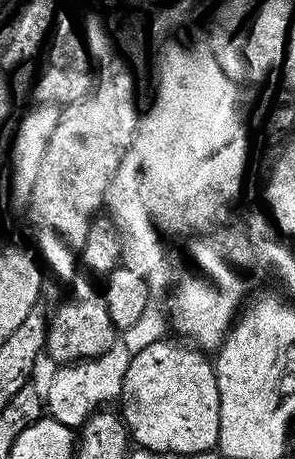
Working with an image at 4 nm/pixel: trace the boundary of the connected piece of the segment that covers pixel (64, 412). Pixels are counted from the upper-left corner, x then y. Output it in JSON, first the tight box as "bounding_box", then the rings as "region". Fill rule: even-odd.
{"bounding_box":[43,340,131,429],"region":[[[116,340],[109,352],[89,361],[72,362],[60,365],[43,392],[44,407],[48,417],[65,424],[71,429],[78,429],[98,408],[109,401],[118,399],[124,384],[126,369],[129,368],[131,353],[123,341]]]}

